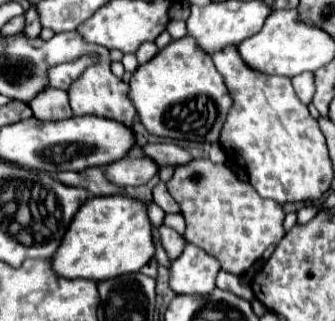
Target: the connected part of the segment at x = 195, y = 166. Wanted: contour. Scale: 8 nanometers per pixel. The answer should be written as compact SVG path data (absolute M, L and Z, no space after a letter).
M193 159L189 165L175 169L167 189L185 217L187 243L219 257L223 271L245 273L269 245L277 245L285 237L283 207L273 199L263 199L227 165L213 165L209 159Z

